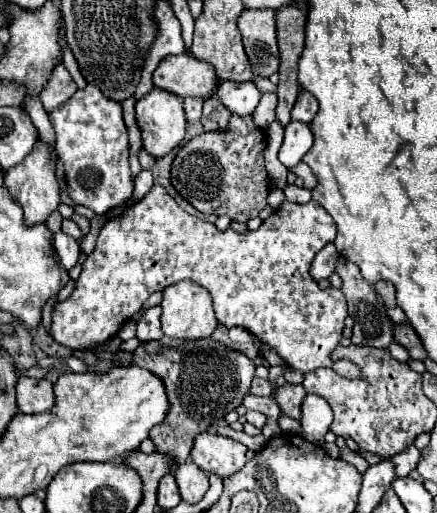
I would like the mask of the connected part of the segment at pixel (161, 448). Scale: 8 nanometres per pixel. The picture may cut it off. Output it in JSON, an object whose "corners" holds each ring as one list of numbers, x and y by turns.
{"corners":[[212,338,190,340,182,350,162,348,160,342,142,342,134,350,132,364,150,370,166,384,172,406,166,420,150,430,150,438,156,444,156,452,170,454,176,464,182,464,190,456,192,440,198,434,206,432,214,422,242,404,252,382,252,362,244,354,228,350]]}

